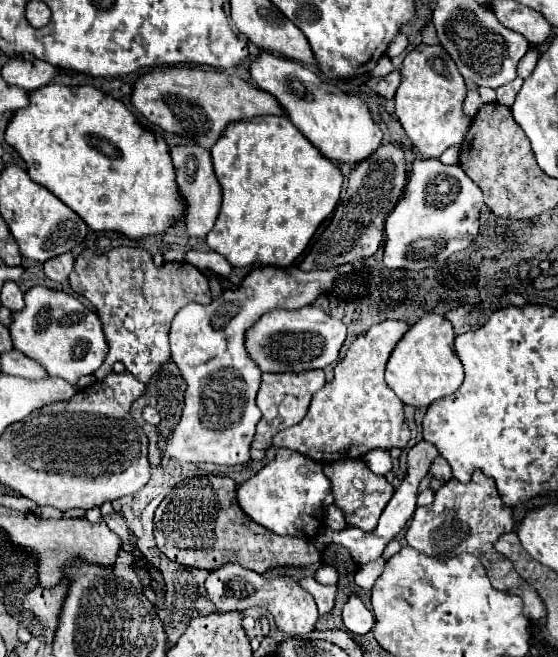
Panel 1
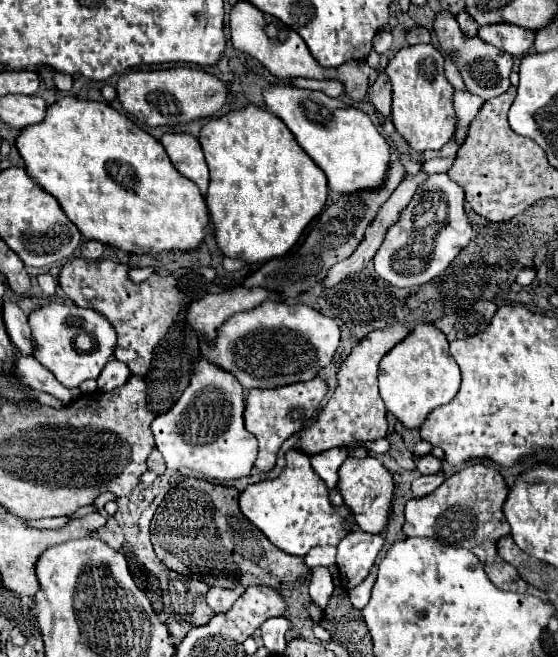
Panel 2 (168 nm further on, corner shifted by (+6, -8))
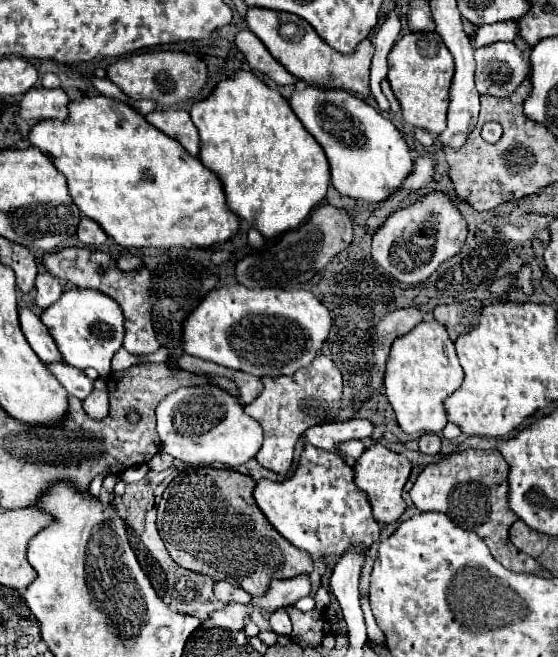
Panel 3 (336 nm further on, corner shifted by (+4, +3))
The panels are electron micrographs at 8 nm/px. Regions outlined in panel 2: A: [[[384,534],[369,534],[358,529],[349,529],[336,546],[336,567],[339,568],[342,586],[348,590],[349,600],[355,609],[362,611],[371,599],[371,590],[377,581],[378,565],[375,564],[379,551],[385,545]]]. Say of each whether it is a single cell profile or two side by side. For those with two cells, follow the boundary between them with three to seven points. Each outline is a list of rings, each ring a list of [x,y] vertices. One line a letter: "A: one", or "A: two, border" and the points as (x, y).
A: two, border (374, 564), (368, 570), (369, 572), (364, 579), (348, 590)

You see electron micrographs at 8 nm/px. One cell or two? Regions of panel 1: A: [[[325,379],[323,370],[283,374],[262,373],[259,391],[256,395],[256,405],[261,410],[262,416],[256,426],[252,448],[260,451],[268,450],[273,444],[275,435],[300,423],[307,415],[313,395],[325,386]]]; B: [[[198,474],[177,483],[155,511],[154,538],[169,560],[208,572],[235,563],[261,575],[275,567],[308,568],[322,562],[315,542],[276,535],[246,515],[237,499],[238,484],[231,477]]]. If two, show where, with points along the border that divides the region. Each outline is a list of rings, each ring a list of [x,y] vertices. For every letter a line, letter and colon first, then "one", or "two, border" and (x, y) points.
A: one
B: one

